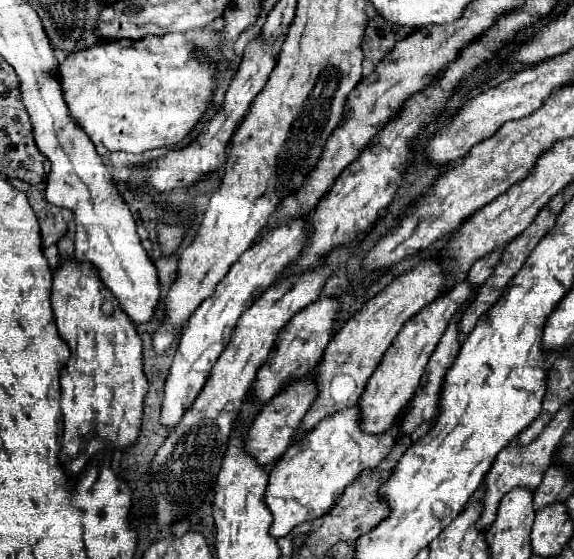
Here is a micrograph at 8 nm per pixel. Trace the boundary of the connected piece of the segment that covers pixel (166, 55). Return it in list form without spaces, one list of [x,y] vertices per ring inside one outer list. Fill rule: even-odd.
[[[172,33],[164,37],[148,35],[140,41],[126,39],[116,43],[98,43],[94,47],[70,53],[62,63],[58,63],[56,69],[70,117],[94,145],[104,145],[108,151],[142,153],[156,147],[176,145],[204,115],[218,79],[218,71],[212,63],[200,63],[190,57],[188,51],[190,43],[184,35]]]

